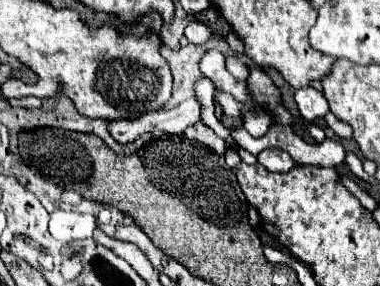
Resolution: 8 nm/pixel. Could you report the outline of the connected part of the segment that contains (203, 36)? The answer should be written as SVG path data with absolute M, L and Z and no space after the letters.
M192 20L188 26L186 26L186 38L192 42L192 44L204 44L212 38L212 32L208 26L204 26L202 22L198 20Z

